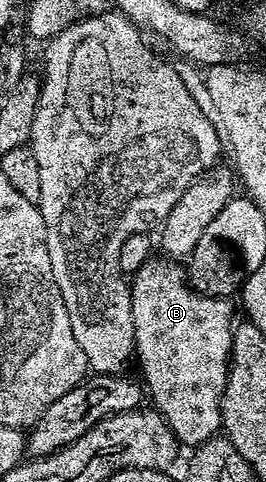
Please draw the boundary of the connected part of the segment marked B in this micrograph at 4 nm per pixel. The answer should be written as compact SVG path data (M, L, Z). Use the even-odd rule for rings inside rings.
M151 257L140 265L128 283L136 363L138 359L142 366L153 410L165 417L179 444L193 449L222 431L222 398L230 376L236 318L229 298L201 295L190 286L181 262L161 258Z

